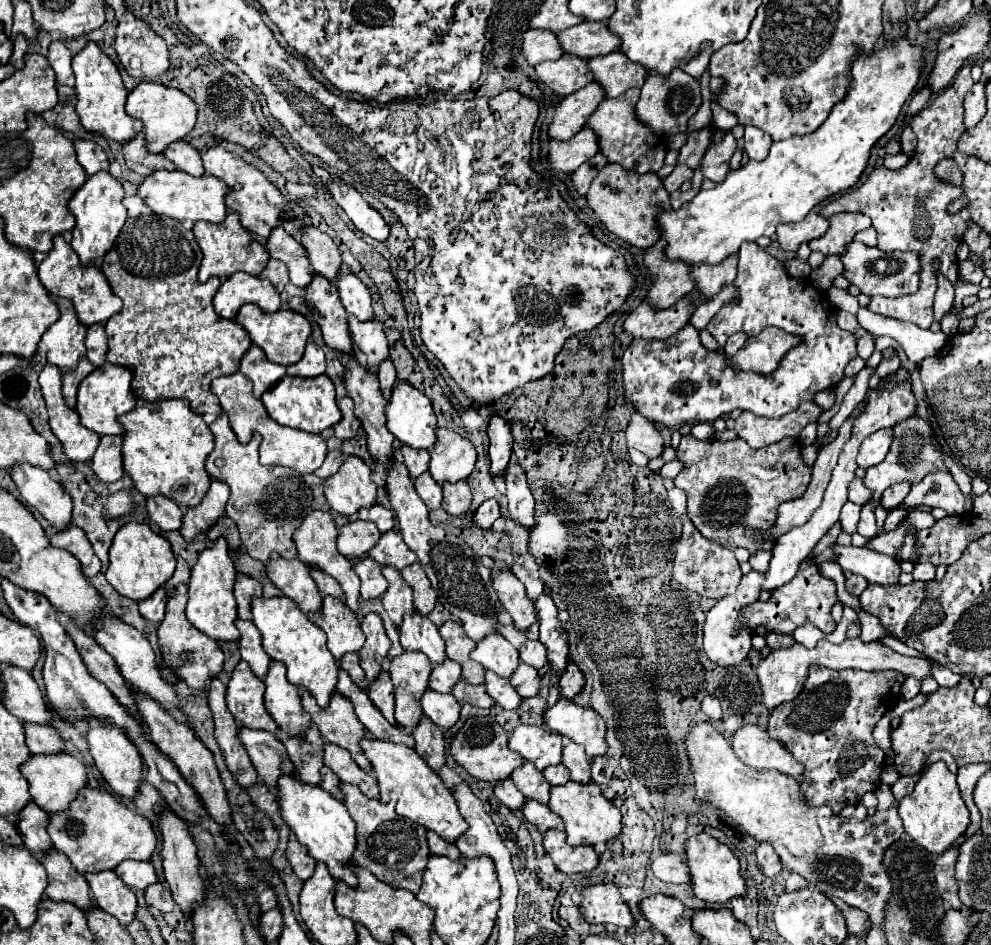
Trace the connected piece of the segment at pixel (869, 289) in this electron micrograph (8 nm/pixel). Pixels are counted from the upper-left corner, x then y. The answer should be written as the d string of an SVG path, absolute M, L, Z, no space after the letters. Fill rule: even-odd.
M853 240L851 244L847 244L847 252L843 252L843 256L839 258L843 262L843 276L867 296L899 298L905 294L913 294L915 288L919 286L919 256L915 252L881 252L879 248L869 248ZM879 258L889 262L889 270L885 274L875 274L869 270L869 266Z

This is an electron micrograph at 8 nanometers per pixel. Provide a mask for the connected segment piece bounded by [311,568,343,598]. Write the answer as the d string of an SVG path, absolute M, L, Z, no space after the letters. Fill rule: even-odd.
M311 568L311 578L315 580L315 584L317 584L317 588L323 596L335 596L335 598L343 596L343 592L341 592L339 584L335 582L335 578L327 576L325 572L319 572L317 568Z

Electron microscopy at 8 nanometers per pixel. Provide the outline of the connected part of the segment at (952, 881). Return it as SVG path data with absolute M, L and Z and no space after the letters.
M949 848L934 862L935 882L938 885L938 891L943 891L941 897L947 900L951 908L955 910L961 910L962 907L958 896L958 884L954 876L958 848Z

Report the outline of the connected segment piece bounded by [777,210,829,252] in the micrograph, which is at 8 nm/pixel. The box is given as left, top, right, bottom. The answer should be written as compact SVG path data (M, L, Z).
M815 210L809 212L801 222L795 224L779 224L777 228L777 242L783 250L797 250L803 242L819 238L829 228L829 222L817 214Z

